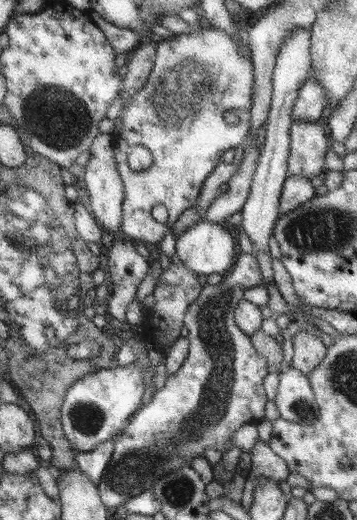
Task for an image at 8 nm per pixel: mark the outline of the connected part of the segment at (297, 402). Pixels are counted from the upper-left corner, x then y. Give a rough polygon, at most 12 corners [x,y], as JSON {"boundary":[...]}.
{"boundary":[[279,372],[280,417],[317,424],[320,407],[310,379]]}

